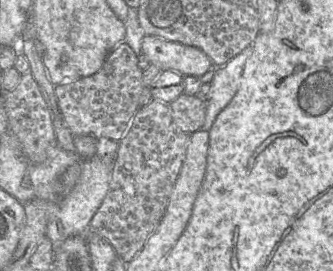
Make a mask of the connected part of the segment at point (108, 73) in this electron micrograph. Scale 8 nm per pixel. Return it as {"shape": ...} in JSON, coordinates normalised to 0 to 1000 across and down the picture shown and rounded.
{"shape":[[[375,155],[354,162],[321,207],[306,251],[285,273],[228,295],[201,295],[162,325],[177,410],[198,465],[222,502],[276,498],[360,520],[378,491],[405,417],[420,399],[417,358],[432,328],[429,258],[417,251],[414,207]]]}

